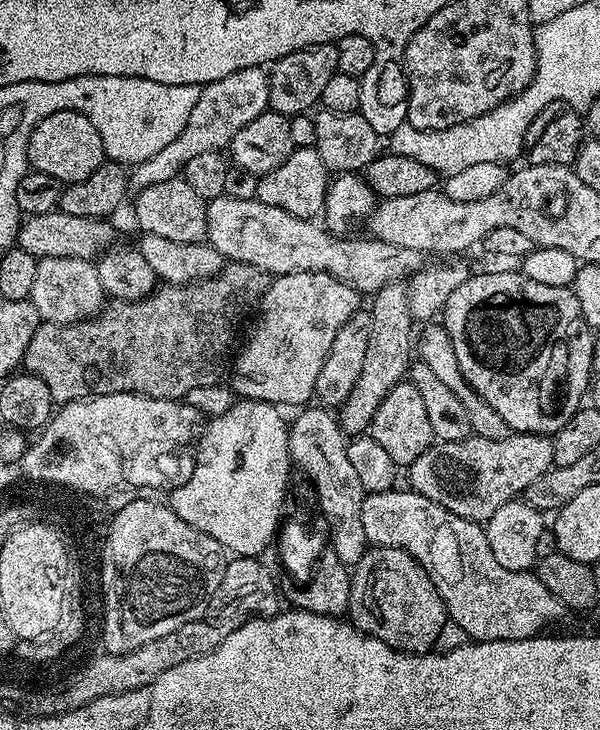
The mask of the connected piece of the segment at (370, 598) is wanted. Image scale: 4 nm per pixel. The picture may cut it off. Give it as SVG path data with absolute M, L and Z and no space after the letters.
M369 547L350 575L352 585L346 616L359 632L376 636L400 652L428 654L439 645L436 643L440 631L449 623L448 611L424 567L406 550Z

